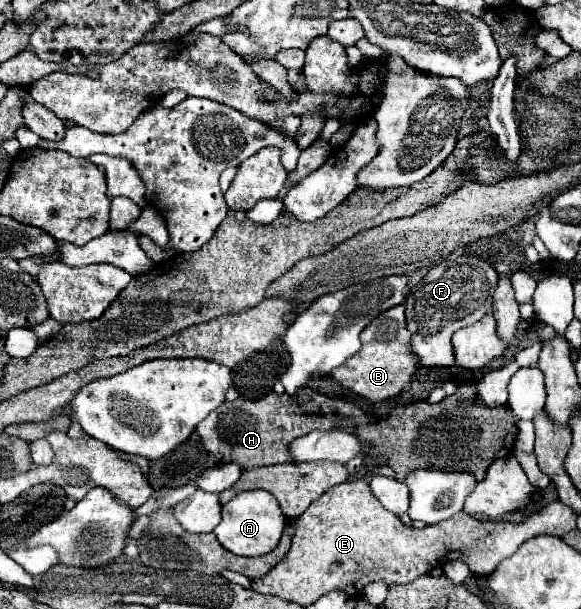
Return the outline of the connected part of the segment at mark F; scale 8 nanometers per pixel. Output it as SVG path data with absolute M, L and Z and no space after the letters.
M451 255L431 267L431 271L411 287L411 293L405 299L405 315L407 329L411 331L411 353L419 367L447 367L455 363L451 335L465 325L477 323L491 311L497 281L497 271L481 257Z

